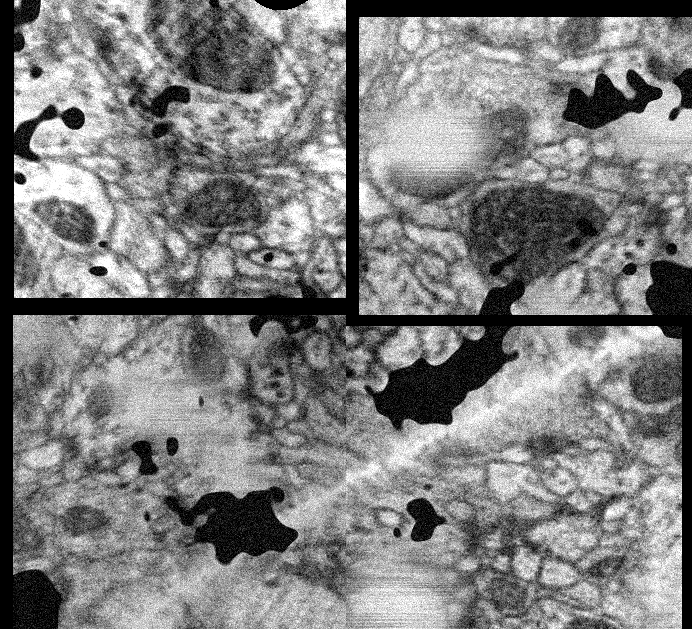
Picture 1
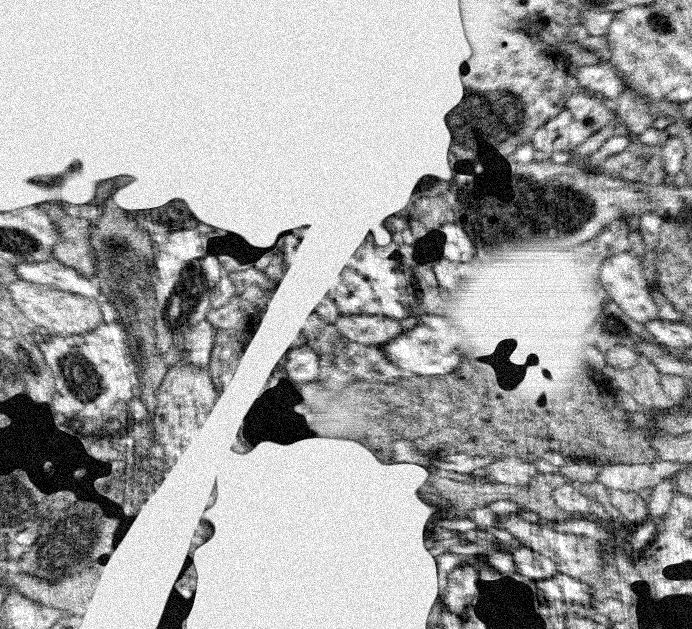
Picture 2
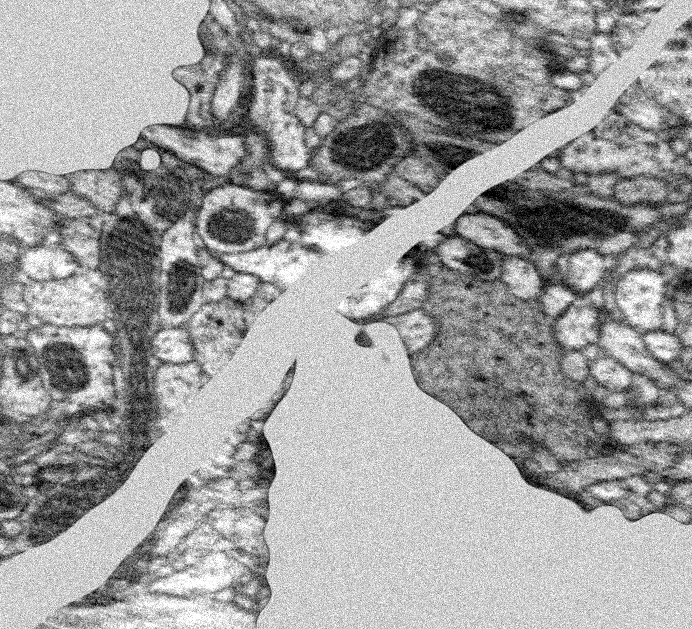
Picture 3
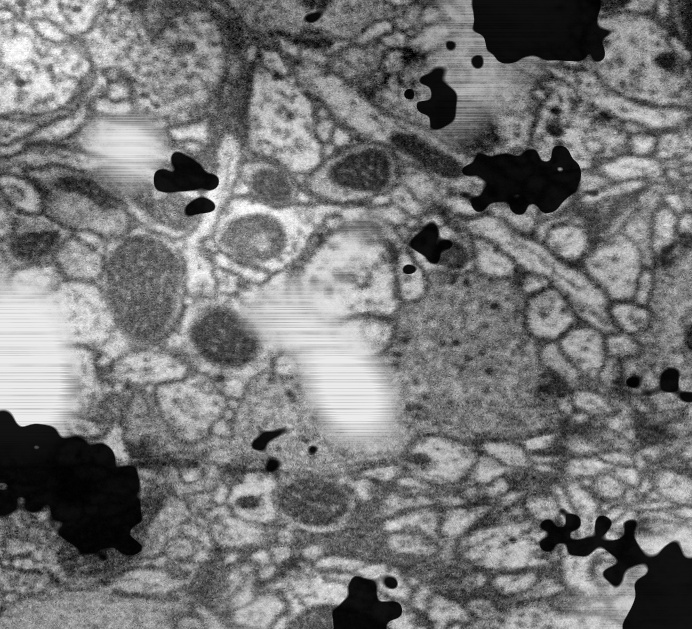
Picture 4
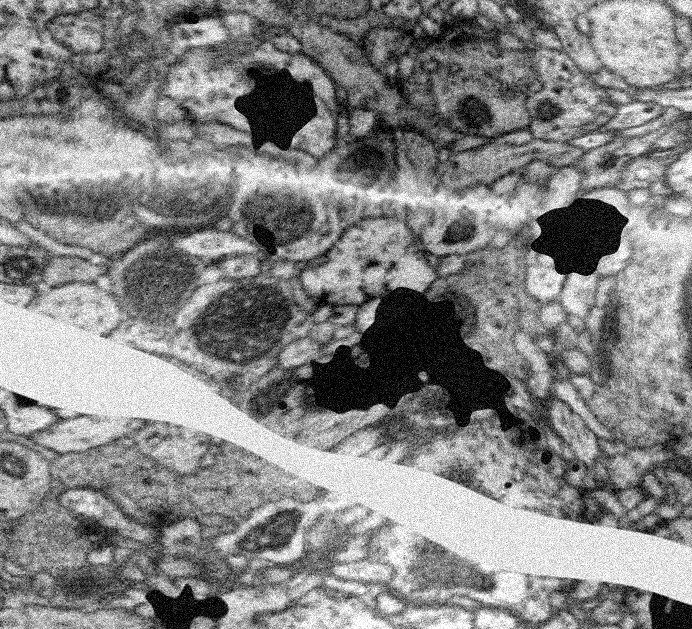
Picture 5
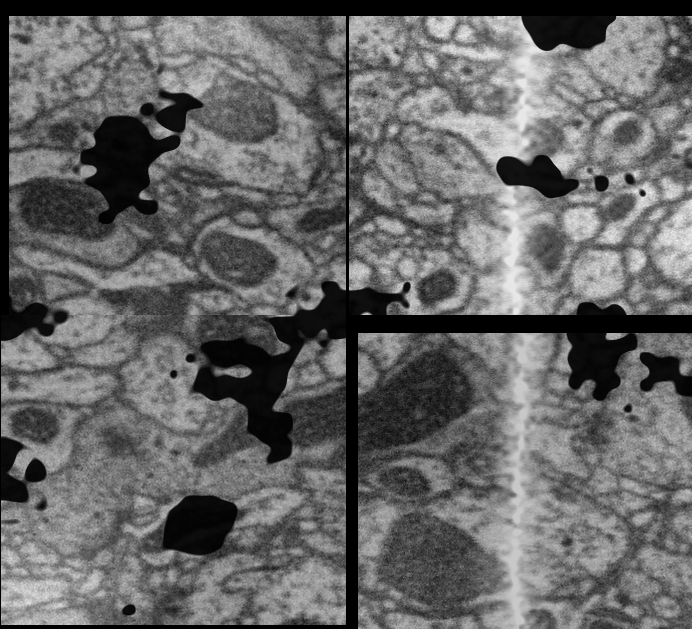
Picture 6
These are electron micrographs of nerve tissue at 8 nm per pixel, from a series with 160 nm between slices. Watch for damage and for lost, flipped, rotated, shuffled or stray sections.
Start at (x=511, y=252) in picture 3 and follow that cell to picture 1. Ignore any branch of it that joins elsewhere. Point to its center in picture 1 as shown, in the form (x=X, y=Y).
(x=448, y=245)

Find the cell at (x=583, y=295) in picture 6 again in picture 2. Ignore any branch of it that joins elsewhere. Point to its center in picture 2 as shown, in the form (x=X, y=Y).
(x=624, y=280)

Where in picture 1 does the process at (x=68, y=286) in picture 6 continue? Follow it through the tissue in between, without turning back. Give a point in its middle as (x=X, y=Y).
(x=135, y=239)

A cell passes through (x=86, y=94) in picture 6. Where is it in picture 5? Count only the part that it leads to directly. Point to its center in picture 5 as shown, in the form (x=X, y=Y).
(x=82, y=32)

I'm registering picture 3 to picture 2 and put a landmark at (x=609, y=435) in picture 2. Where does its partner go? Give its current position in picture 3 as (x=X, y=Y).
(x=597, y=439)

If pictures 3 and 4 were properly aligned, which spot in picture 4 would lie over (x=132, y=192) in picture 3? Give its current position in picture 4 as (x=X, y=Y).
(x=144, y=207)

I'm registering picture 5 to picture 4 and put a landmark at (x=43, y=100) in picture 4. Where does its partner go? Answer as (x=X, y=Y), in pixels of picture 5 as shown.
(x=33, y=85)

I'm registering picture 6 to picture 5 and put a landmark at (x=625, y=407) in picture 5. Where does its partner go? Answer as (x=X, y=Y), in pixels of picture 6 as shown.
(x=632, y=444)

